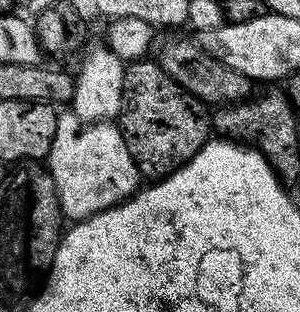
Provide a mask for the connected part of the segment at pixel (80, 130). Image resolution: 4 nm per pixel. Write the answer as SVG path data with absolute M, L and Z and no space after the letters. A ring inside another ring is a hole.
M74 112L66 113L56 117L51 153L45 162L55 184L62 217L82 220L127 201L140 189L141 175L133 156L129 156L123 131L114 121L86 123Z

